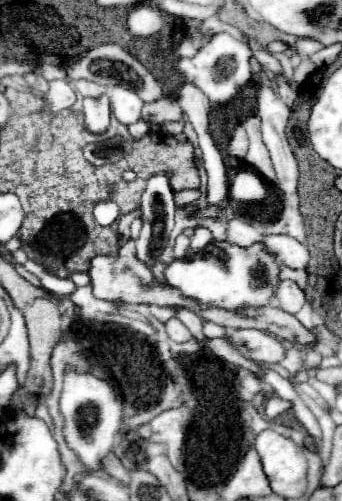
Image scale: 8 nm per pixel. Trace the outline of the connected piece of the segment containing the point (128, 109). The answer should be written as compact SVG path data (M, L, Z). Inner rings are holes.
M114 87L110 101L112 101L112 113L120 123L132 125L142 119L144 103L134 91L128 91L124 87Z

